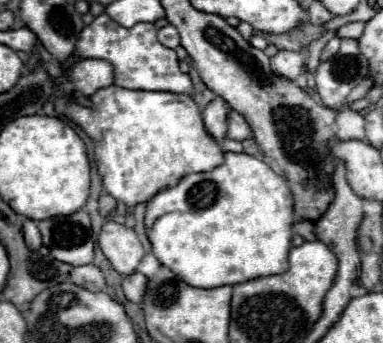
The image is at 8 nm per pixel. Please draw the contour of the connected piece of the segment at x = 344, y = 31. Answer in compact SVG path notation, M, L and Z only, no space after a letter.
M352 22L342 26L337 32L336 35L341 38L353 38L359 39L363 33L365 24L362 22Z

